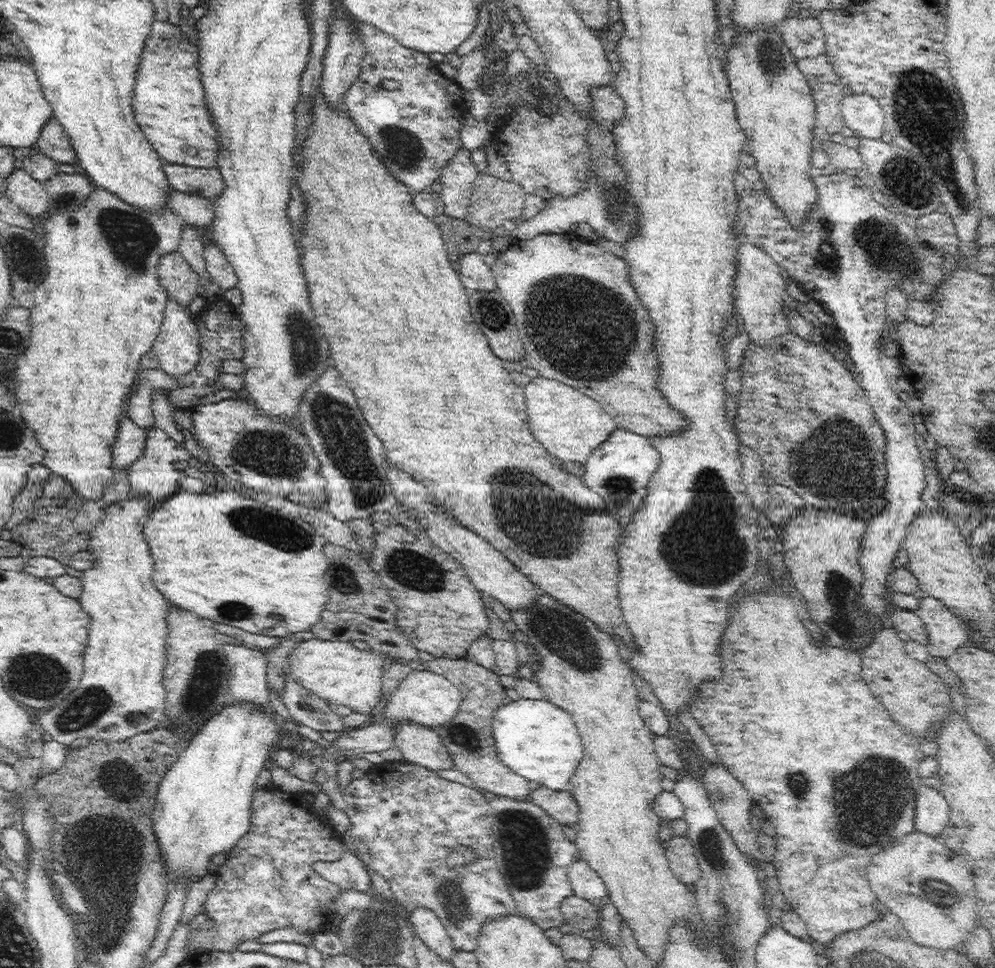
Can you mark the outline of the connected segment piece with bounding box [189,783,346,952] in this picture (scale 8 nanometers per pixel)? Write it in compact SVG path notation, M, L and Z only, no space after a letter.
M272 783L258 785L254 792L251 827L236 844L224 852L225 861L214 872L216 880L208 892L205 903L205 914L218 923L218 932L216 934L194 932L190 934L190 944L204 947L207 952L212 950L228 952L234 951L241 942L276 930L292 930L296 934L312 936L325 931L330 932L332 923L338 917L332 906L343 891L322 879L317 867L322 863L331 864L342 860L346 856L346 848L340 832L334 829L328 818L318 815L312 801L308 801L302 792L285 792Z

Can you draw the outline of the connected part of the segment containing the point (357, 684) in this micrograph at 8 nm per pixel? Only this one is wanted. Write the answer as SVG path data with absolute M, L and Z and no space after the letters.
M317 636L302 642L292 656L292 677L296 678L308 690L324 697L330 702L344 704L353 711L369 714L370 710L380 704L380 694L383 688L383 678L386 668L397 662L402 666L409 666L413 670L425 670L425 662L410 662L393 657L388 653L376 651L372 647L368 650L354 646L350 641L328 640Z

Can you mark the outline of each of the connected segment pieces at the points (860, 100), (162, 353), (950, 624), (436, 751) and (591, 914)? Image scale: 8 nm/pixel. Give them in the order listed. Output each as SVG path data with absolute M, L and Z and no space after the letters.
M854 92L841 100L841 111L844 120L848 123L848 127L853 130L856 137L860 134L868 136L868 138L880 138L885 131L885 114L882 103L872 96L870 93Z
M169 298L163 321L152 351L158 355L160 367L170 376L187 373L199 361L198 322L186 305Z
M927 597L920 599L920 608L916 611L926 629L926 650L935 657L948 658L959 646L967 642L967 626L953 618L946 606Z
M402 724L396 734L395 746L400 750L403 760L431 770L432 772L446 772L456 770L456 763L438 732L430 732L417 724Z
M571 895L563 900L561 909L567 923L582 930L597 930L601 922L601 907L592 904L591 899Z

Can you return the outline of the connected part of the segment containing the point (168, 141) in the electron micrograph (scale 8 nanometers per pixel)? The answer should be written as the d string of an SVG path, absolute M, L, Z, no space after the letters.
M155 20L138 68L134 108L140 126L162 159L192 168L218 169L224 142L210 110L200 65L200 44L194 44L170 20Z

